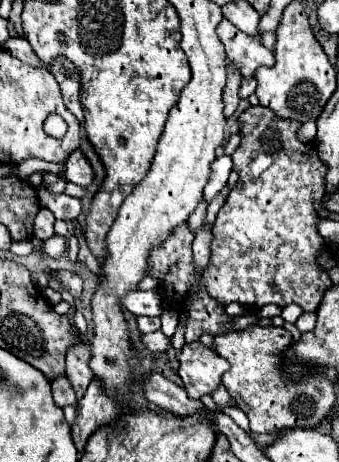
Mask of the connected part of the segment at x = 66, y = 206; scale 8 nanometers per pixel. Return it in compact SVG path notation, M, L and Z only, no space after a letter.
M39 186L37 194L39 194L41 206L49 208L55 214L55 218L65 220L65 222L75 222L79 218L79 214L81 214L81 200L79 198L73 198L65 192L53 194L45 186Z

